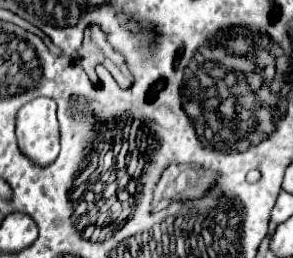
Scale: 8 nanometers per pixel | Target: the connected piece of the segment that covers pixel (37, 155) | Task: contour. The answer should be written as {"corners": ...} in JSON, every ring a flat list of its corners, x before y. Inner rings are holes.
{"corners":[[37,97,17,113,17,137,21,151,39,165,51,165,59,155,59,125,55,101]]}

